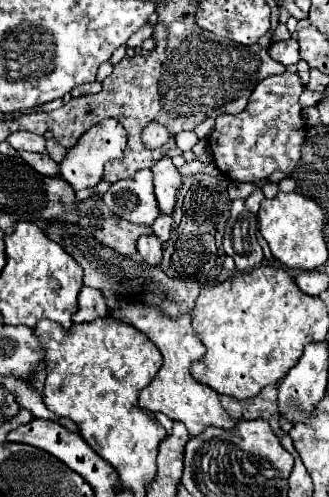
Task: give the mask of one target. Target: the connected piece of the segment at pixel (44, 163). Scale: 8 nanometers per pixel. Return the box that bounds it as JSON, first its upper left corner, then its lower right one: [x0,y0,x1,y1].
[20,151,58,175]

